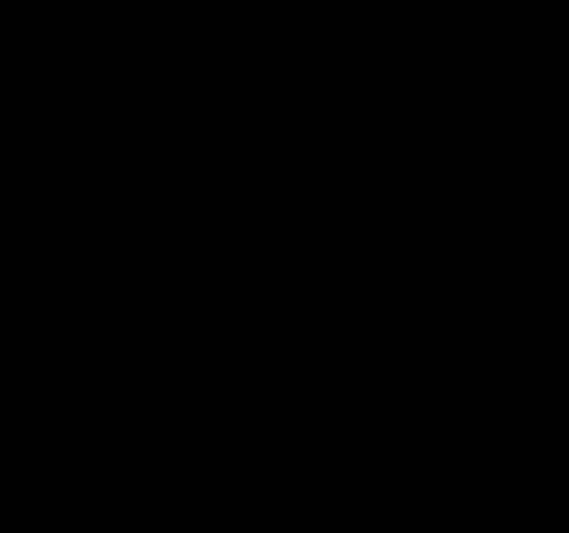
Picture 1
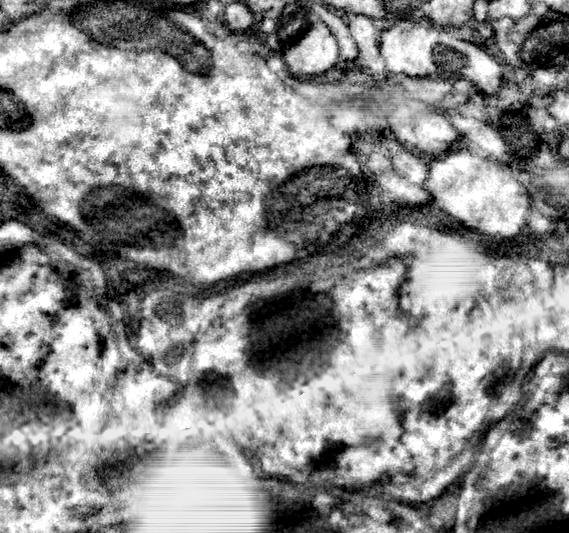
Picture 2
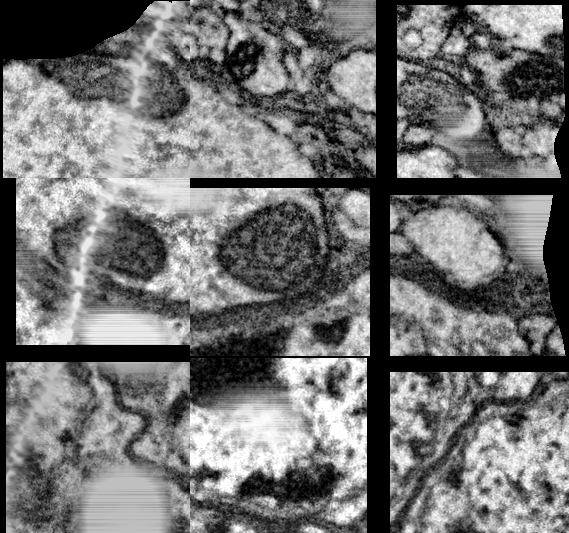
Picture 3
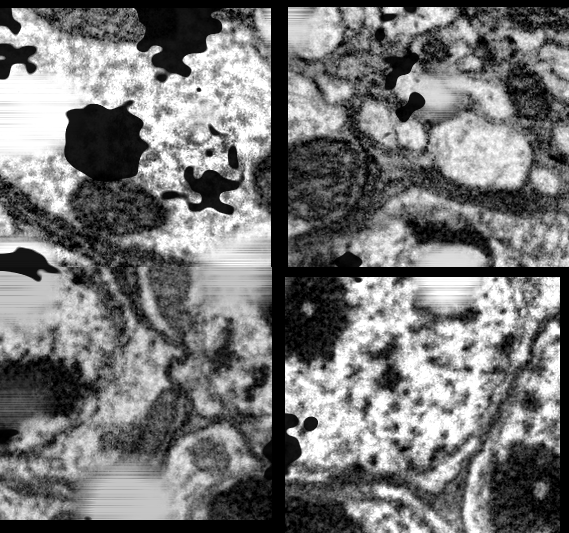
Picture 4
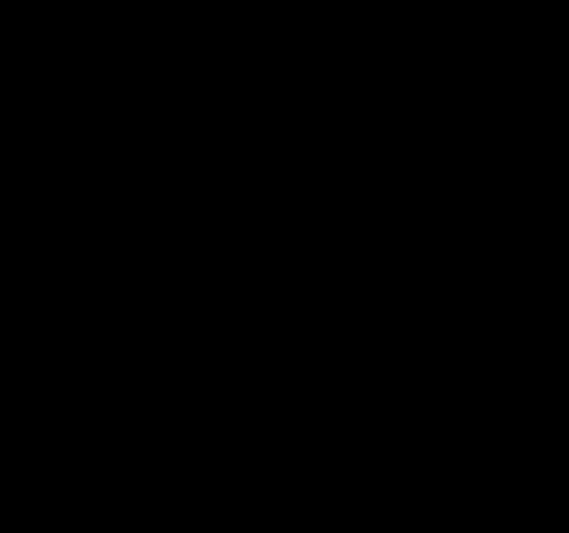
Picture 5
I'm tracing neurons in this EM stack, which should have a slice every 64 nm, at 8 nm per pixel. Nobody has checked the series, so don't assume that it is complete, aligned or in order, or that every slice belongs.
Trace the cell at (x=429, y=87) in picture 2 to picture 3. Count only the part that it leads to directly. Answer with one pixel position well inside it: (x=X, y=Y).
(x=367, y=124)

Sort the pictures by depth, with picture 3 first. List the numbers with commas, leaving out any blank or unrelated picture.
3, 2, 4

